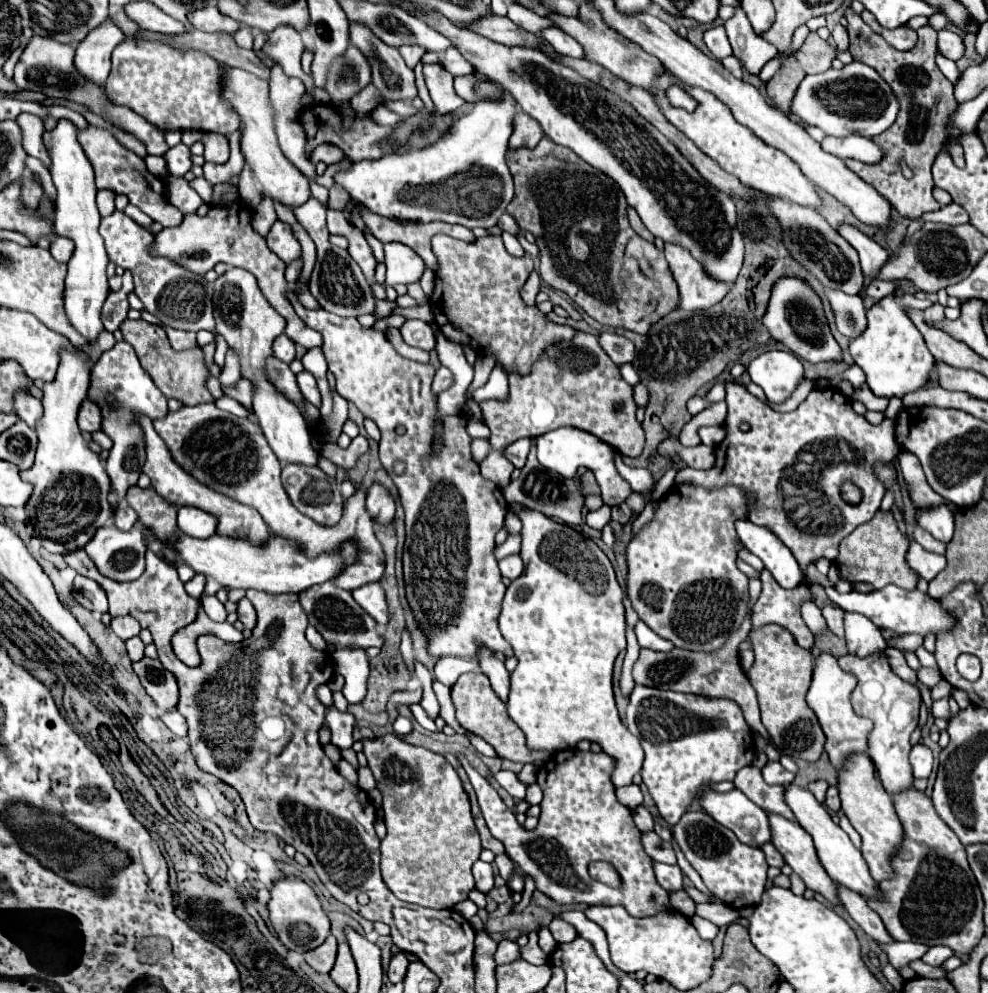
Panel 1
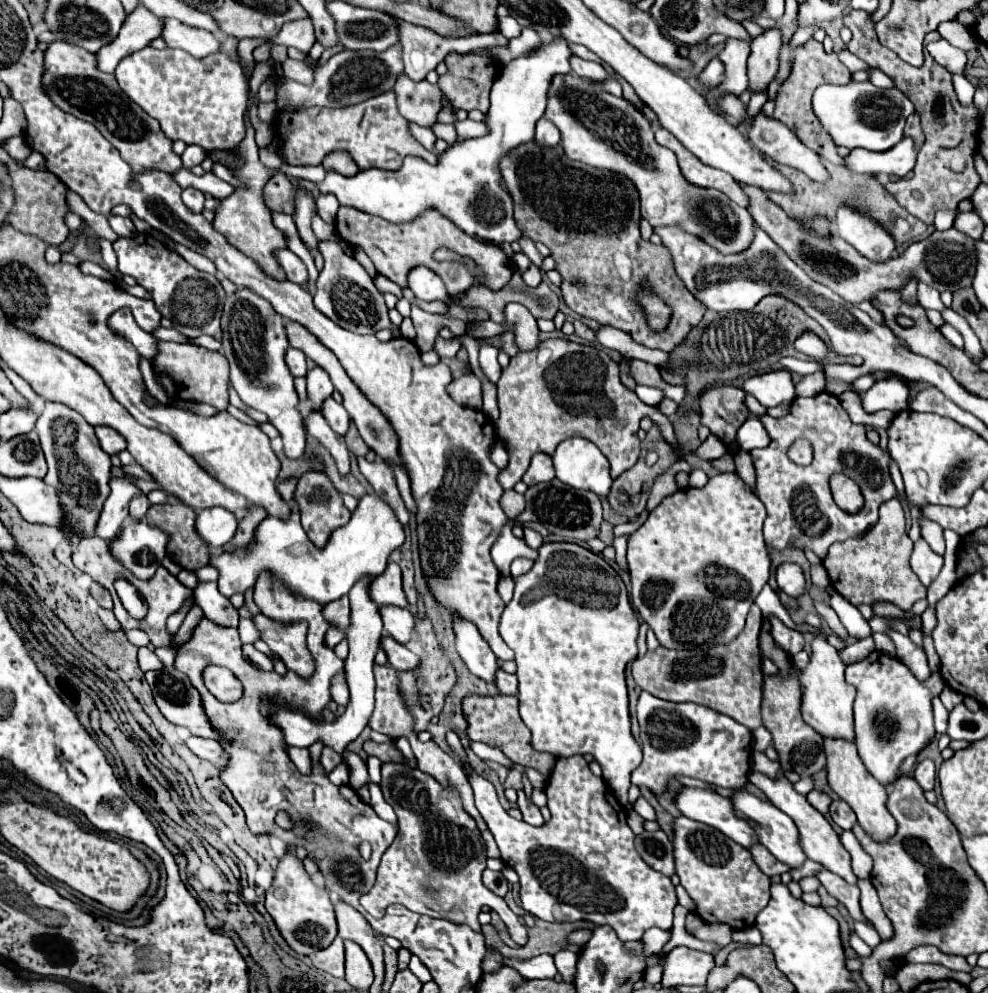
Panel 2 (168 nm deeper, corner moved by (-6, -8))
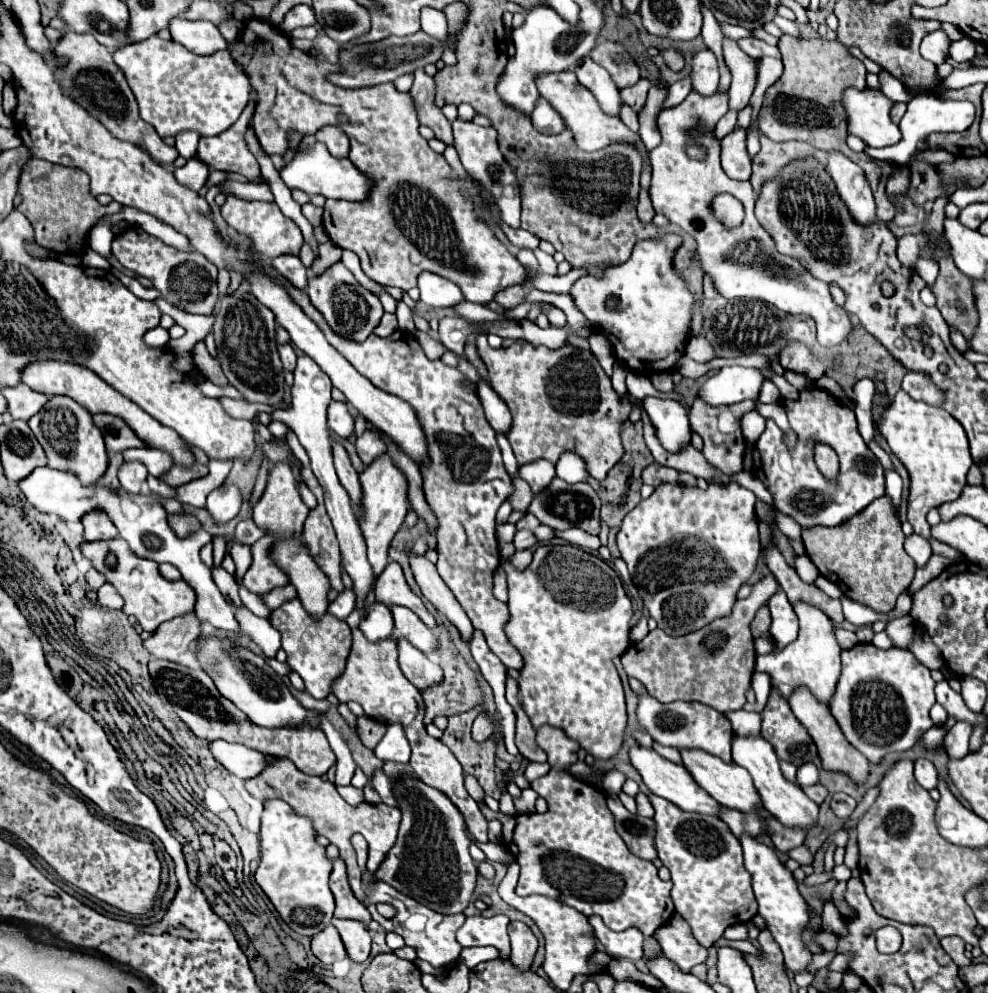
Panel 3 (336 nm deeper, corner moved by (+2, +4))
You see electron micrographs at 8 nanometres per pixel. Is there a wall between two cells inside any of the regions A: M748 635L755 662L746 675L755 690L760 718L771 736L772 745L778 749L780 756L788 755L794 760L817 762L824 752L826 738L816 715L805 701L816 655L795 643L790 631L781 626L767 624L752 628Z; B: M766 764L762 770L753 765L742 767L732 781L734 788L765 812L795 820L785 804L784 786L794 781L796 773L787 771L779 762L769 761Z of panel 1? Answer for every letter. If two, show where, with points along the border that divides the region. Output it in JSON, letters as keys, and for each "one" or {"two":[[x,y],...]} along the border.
{"A":"one","B":{"two":[[761,770],[762,778],[767,783],[784,785]]}}

